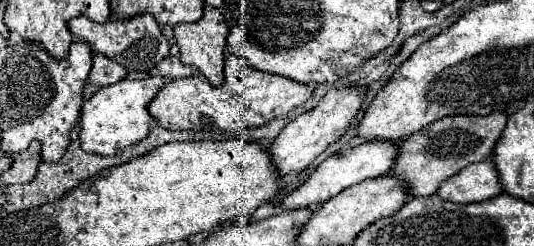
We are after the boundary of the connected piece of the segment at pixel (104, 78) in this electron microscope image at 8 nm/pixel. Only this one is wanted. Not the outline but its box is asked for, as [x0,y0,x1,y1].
[84,54,128,100]

